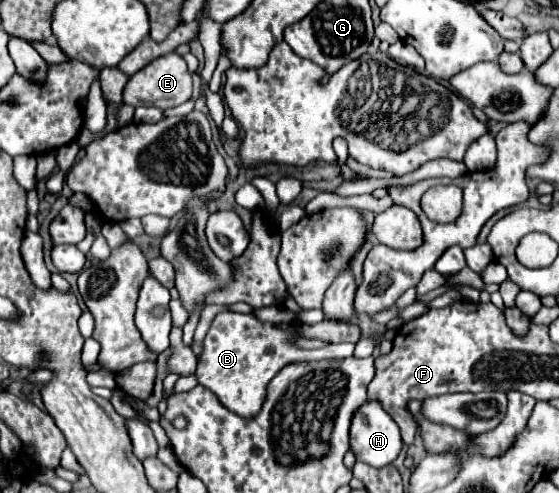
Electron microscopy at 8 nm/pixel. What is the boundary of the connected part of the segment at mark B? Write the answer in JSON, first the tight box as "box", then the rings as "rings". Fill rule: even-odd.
{"box":[197,311,353,417],"rings":[[[221,311],[203,341],[201,361],[197,365],[197,381],[211,389],[225,407],[241,417],[253,417],[259,413],[265,401],[265,389],[271,377],[287,363],[295,361],[321,361],[321,359],[341,359],[353,355],[353,343],[327,345],[323,349],[299,349],[289,343],[291,335],[287,331],[275,329],[271,323],[261,323],[253,315],[241,315],[231,311]]]}

